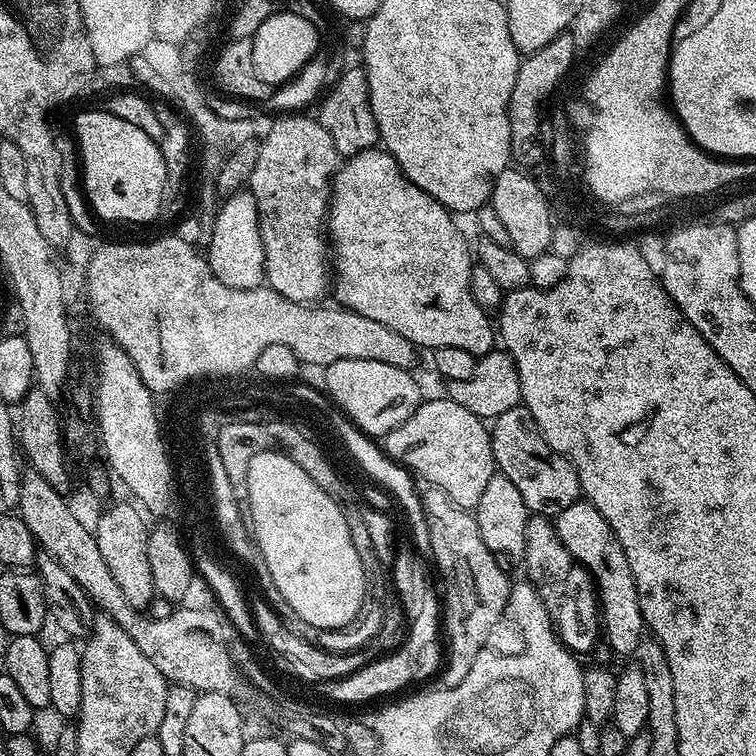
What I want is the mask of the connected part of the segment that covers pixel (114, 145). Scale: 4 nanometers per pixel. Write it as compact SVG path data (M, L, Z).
M96 108L77 114L74 135L82 168L84 164L82 191L87 203L101 221L125 220L128 224L148 224L160 215L159 207L167 180L166 162L160 145L150 138L150 134L138 130L138 126Z

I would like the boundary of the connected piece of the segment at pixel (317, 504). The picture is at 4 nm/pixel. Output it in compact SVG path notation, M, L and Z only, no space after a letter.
M282 452L254 454L254 458L250 458L246 482L249 486L250 509L254 520L251 535L284 603L288 604L289 609L294 611L302 622L308 623L312 630L344 629L363 604L364 572L357 551L350 542L345 518L337 511L337 507L332 505L332 500L324 496L327 490L318 486L318 482L314 482L314 478L310 478L310 474L306 474L306 470L298 466L298 462L294 462Z

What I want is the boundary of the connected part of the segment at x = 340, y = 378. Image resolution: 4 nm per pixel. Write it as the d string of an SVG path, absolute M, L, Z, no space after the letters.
M339 360L327 365L324 380L328 383L327 395L331 403L344 413L360 430L373 438L382 438L394 426L406 422L410 414L420 405L419 388L416 385L415 375L407 368L398 366L386 366L386 362L374 362L373 360Z

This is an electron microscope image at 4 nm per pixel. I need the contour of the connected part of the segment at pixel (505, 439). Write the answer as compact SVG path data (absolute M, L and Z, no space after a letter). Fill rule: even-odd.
M518 407L506 410L498 419L491 421L492 459L499 475L514 482L522 502L526 502L529 513L555 518L559 512L566 510L575 500L581 499L580 483L574 466L562 454L548 445L546 438L538 430L530 410Z

